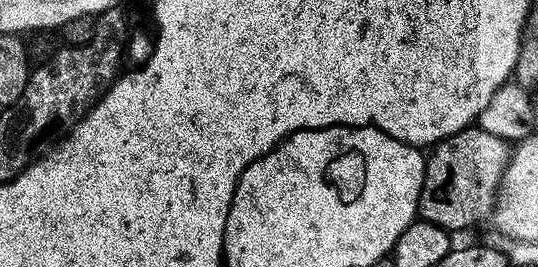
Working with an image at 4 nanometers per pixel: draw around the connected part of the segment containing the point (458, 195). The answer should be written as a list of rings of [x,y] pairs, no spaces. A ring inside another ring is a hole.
[[[472,126],[445,138],[430,152],[423,171],[418,215],[452,234],[481,223],[486,216],[488,219],[495,211],[499,183],[511,158],[508,141],[489,134],[489,130]]]

